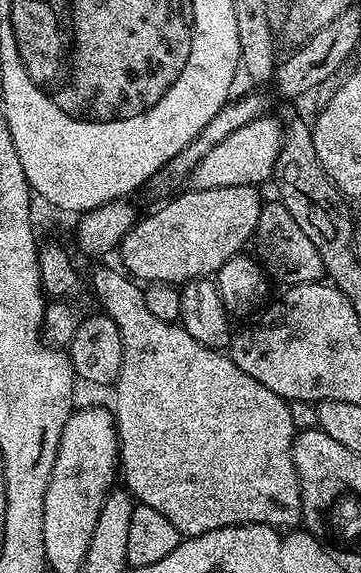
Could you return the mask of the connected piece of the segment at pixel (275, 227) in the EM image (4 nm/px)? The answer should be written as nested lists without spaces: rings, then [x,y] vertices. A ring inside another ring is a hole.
[[[279,200],[266,201],[259,212],[257,226],[253,230],[251,246],[257,249],[256,261],[266,275],[269,274],[289,286],[302,286],[304,282],[320,282],[326,277],[323,260],[307,233],[299,228],[291,213]]]

